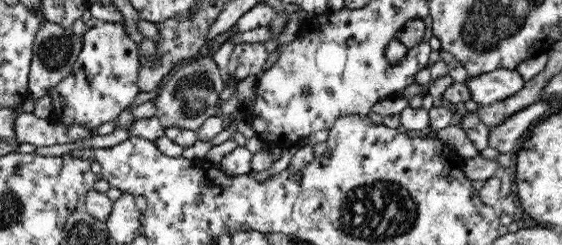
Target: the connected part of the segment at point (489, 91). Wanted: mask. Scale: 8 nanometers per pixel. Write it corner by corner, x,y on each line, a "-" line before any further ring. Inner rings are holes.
497,68
493,72
468,76
465,85
471,93
471,100
479,106
487,106
513,96
523,85
523,78
515,69

